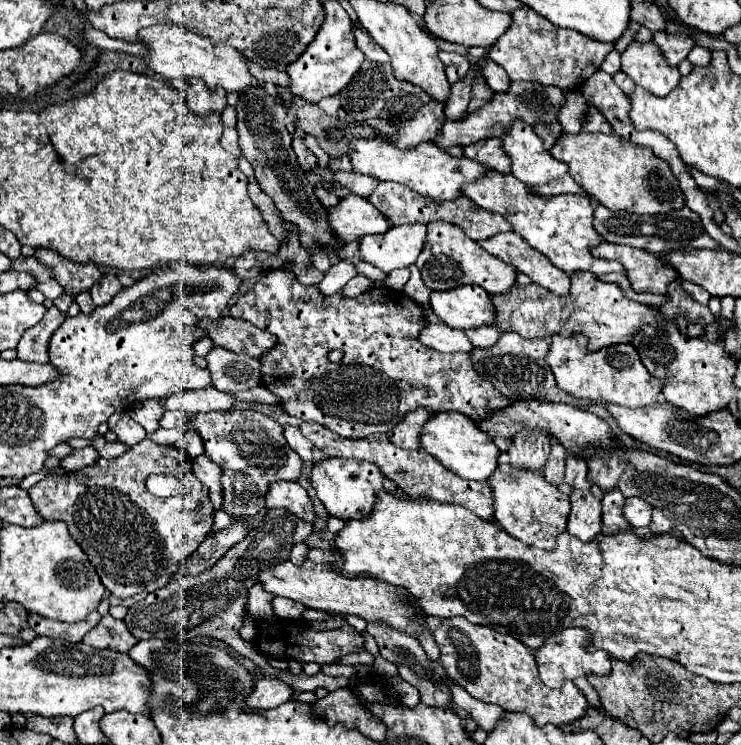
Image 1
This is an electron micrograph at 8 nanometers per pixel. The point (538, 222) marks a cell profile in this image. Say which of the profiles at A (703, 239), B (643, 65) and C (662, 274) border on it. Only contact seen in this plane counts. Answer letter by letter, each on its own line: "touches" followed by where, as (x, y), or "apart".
A: touches (594, 226)
B: apart
C: touches (604, 258)

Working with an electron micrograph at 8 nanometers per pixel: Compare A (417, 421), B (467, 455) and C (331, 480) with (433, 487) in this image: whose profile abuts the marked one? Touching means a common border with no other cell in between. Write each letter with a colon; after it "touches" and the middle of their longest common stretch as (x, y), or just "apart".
A: touches (401, 447)
B: touches (449, 469)
C: touches (376, 465)

